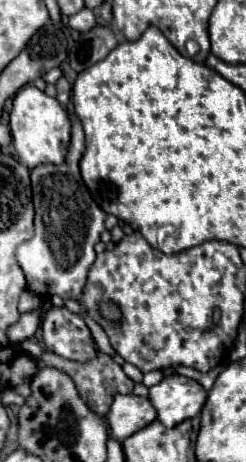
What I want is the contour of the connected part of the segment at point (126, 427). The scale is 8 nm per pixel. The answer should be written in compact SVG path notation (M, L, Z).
M116 395L114 403L108 411L108 425L110 431L116 439L124 441L136 431L144 429L156 419L156 409L146 397L136 397L136 395Z

